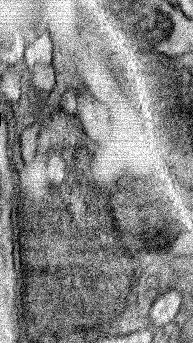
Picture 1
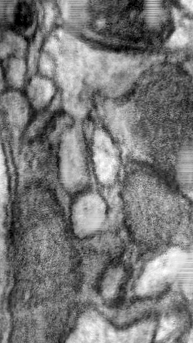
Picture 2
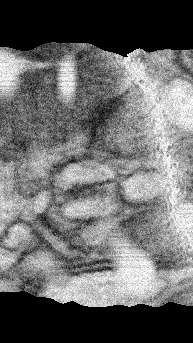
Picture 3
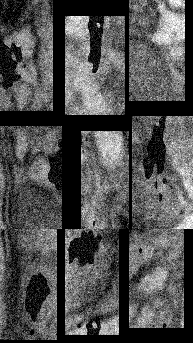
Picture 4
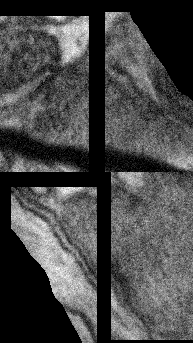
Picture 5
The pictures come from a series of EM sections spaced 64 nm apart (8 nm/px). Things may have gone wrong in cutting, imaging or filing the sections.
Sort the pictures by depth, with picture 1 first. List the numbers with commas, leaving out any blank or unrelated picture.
1, 4, 5, 3, 2

